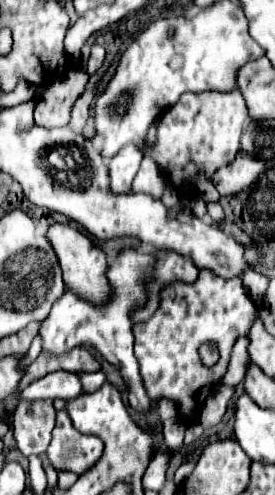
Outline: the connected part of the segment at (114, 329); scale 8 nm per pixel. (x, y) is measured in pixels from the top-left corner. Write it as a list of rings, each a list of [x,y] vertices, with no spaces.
[[[124,250],[116,258],[116,262],[108,268],[108,278],[114,288],[114,296],[110,304],[104,308],[94,308],[88,302],[80,300],[76,294],[66,290],[66,294],[52,306],[50,316],[40,324],[40,338],[42,338],[42,352],[46,354],[64,354],[70,352],[74,346],[92,346],[96,352],[102,354],[110,364],[114,364],[120,370],[120,376],[124,378],[124,384],[128,388],[128,402],[132,410],[140,414],[148,414],[152,410],[152,400],[146,394],[144,380],[140,374],[138,360],[134,356],[134,334],[130,330],[130,310],[140,306],[146,300],[146,288],[144,282],[150,276],[154,256],[140,254],[136,250]]]

